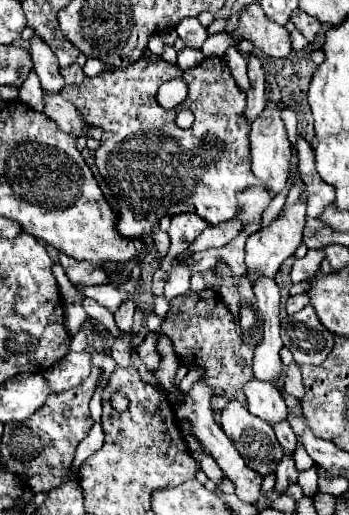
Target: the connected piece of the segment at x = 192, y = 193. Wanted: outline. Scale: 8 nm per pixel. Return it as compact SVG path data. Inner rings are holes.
M149 56L139 60L139 64L131 64L131 68L125 68L123 72L105 70L95 78L85 78L79 88L65 86L61 96L77 106L89 126L103 128L103 138L99 150L95 152L95 160L101 176L111 188L113 198L117 200L117 230L125 238L139 238L143 234L149 234L151 228L159 224L165 214L175 216L181 212L195 212L213 226L233 220L241 212L239 202L235 198L237 192L243 192L251 186L261 186L261 182L251 172L247 144L247 132L251 128L249 120L243 114L245 92L237 88L225 58L205 58L199 66L181 72L177 64L169 64L159 56ZM179 76L183 76L189 86L187 100L179 108L165 110L157 104L157 90L163 82ZM183 108L189 108L195 114L195 122L189 130L181 130L175 124L177 110Z

